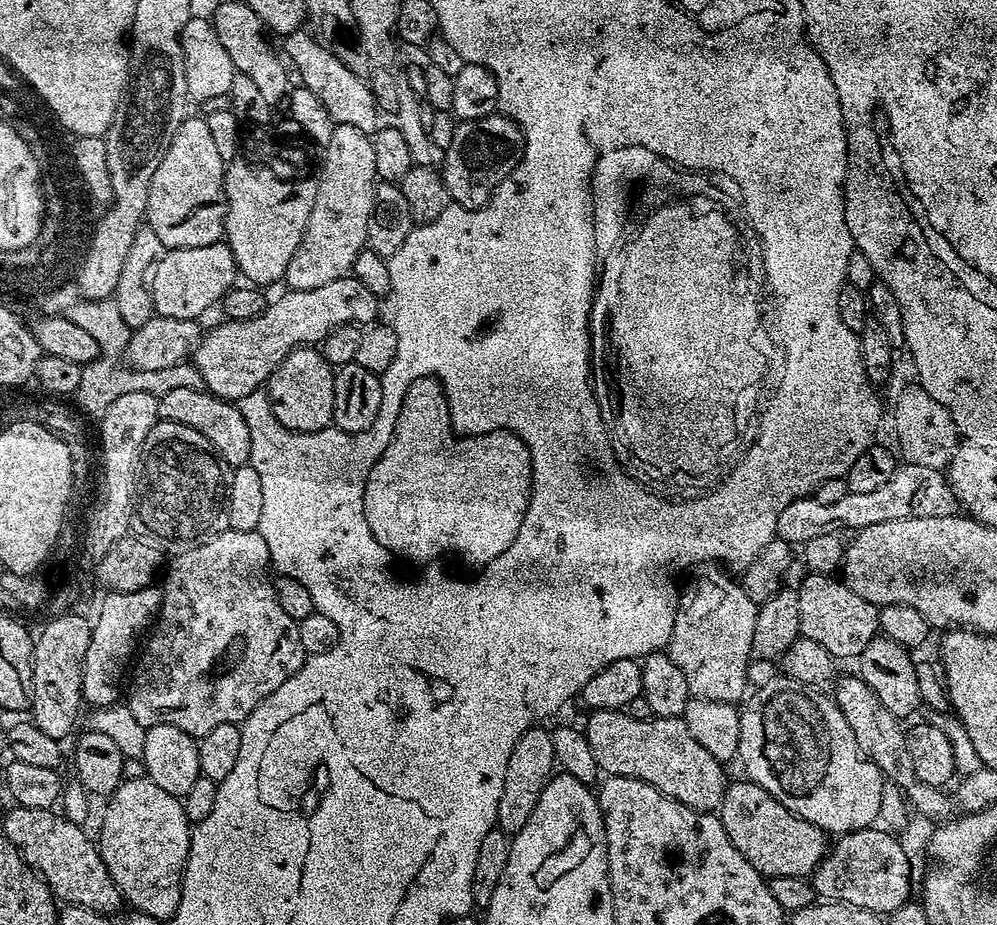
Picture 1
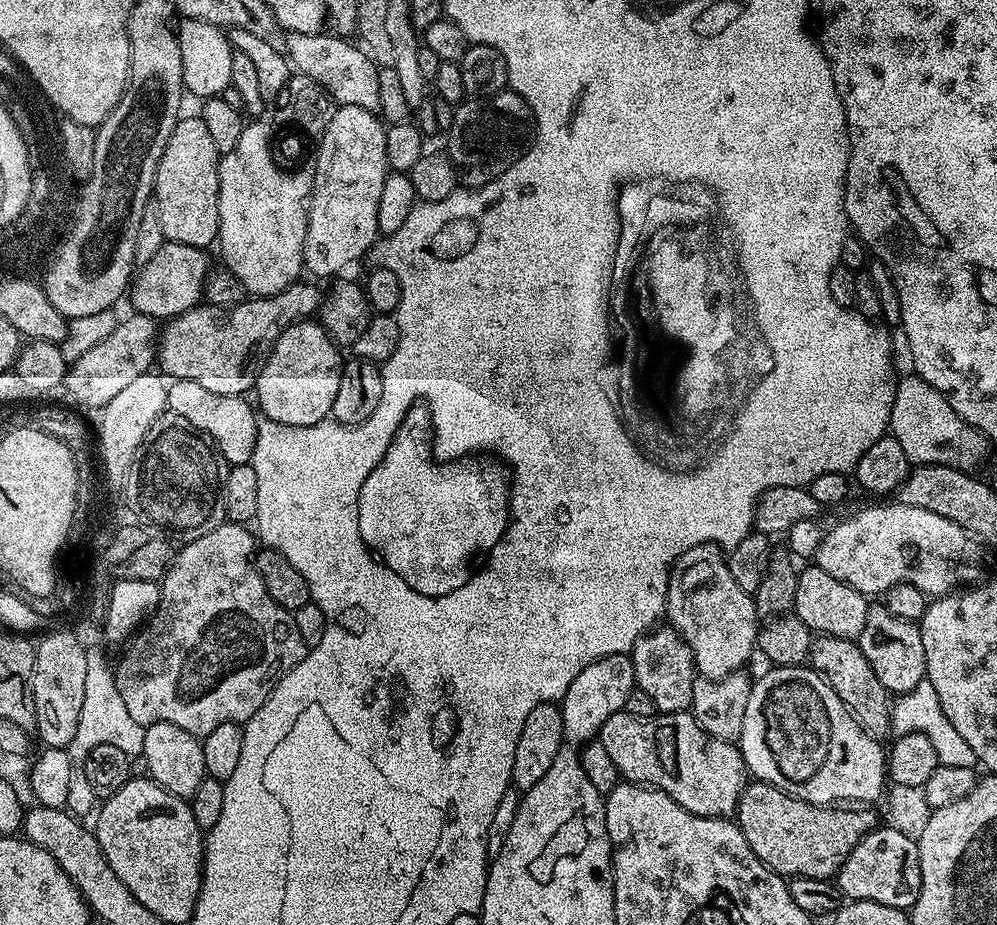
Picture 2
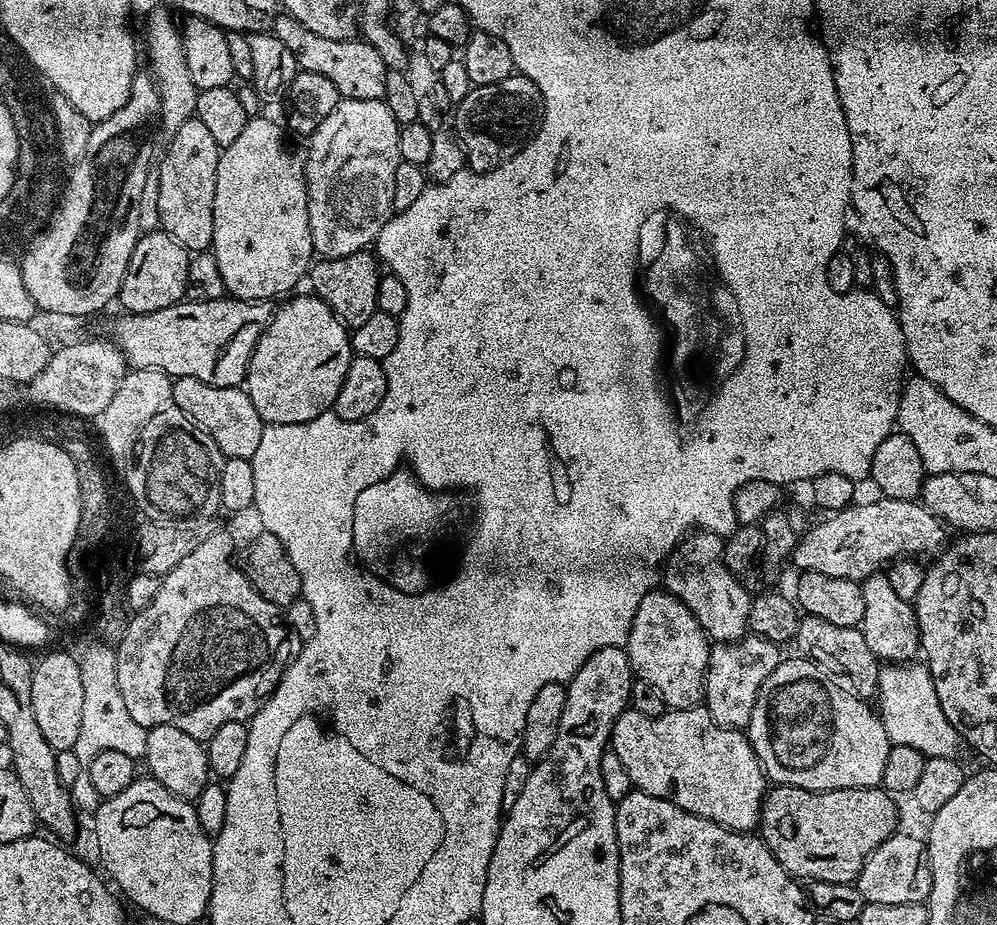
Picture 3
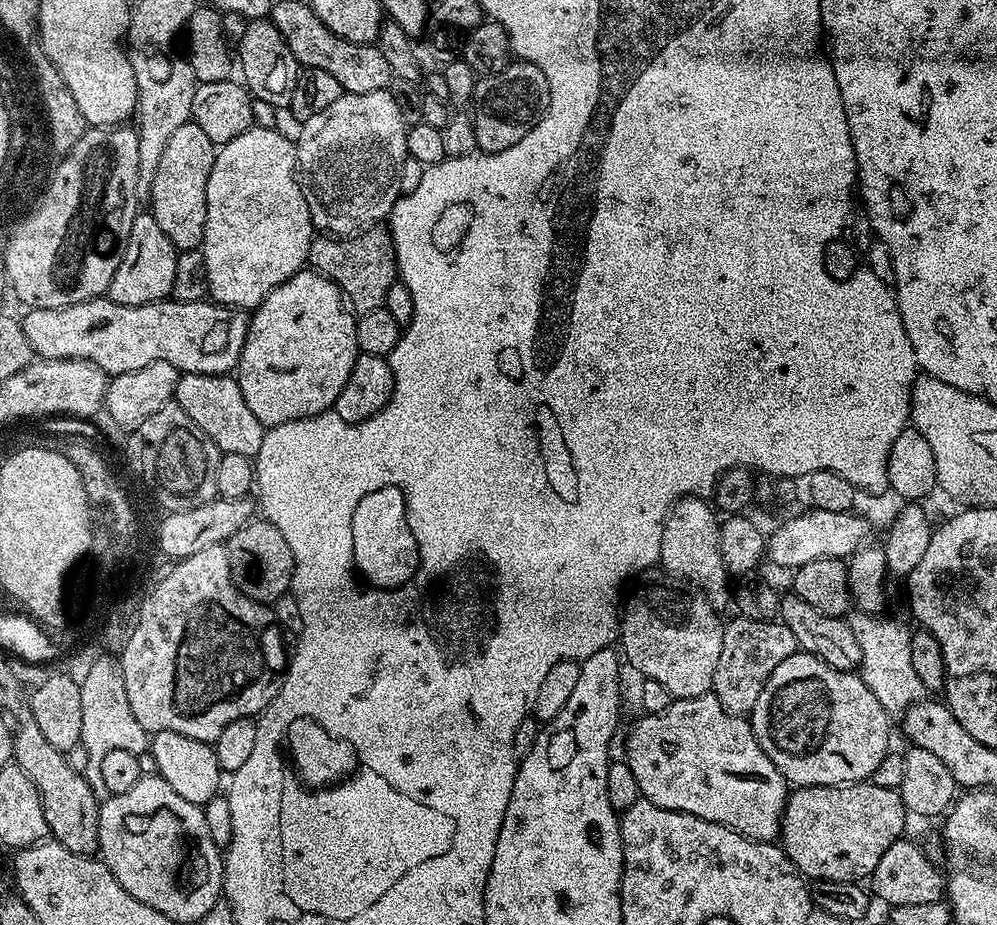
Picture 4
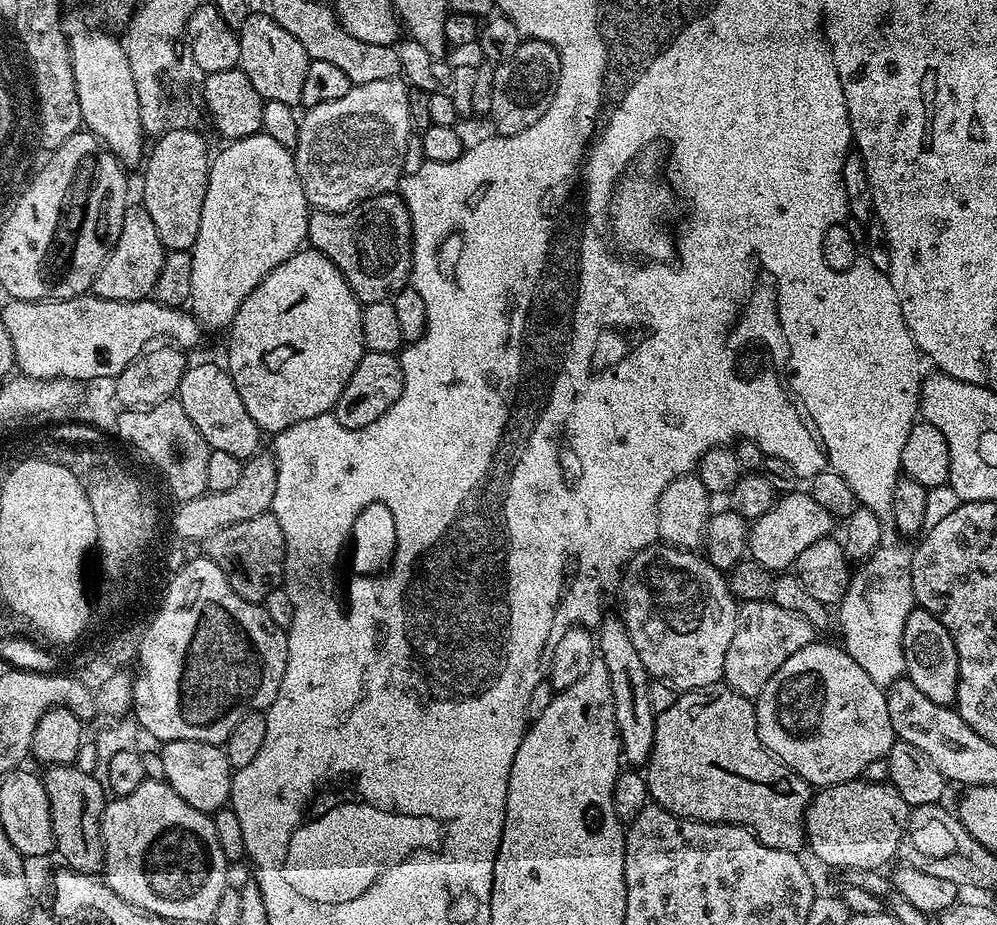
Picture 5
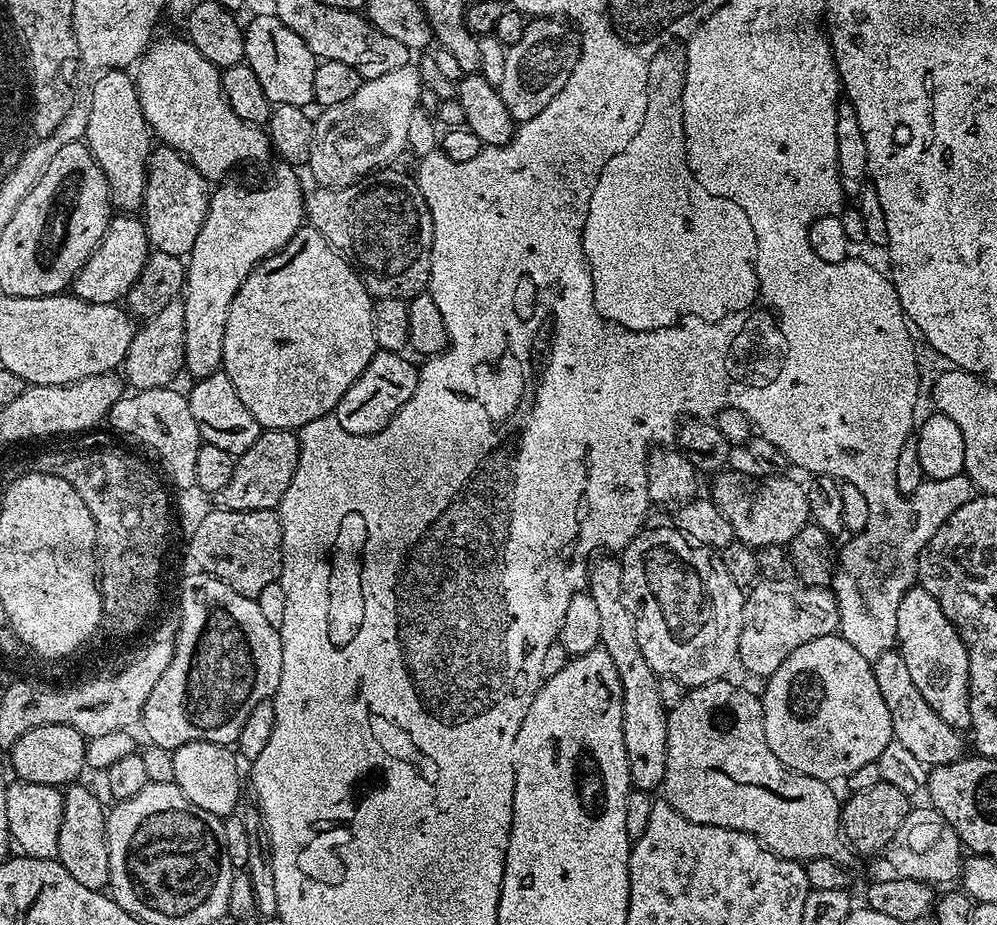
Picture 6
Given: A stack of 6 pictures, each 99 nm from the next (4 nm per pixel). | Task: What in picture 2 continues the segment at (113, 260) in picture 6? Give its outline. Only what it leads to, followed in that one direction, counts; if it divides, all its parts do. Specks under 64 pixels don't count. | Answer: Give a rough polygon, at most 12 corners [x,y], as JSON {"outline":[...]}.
{"outline":[[166,242],[130,285],[157,322],[197,307],[210,271],[202,248]]}

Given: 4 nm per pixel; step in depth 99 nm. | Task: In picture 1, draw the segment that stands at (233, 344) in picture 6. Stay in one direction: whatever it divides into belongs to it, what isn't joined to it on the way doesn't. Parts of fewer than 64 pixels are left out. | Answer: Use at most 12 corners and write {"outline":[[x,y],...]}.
{"outline":[[296,348],[266,385],[276,423],[321,432],[334,414],[333,365]]}

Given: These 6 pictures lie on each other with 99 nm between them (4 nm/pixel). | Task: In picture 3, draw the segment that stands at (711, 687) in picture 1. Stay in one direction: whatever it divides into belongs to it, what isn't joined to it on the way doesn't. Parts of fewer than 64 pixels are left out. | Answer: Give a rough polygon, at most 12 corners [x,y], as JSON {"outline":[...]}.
{"outline":[[693,531],[662,584],[709,641],[749,631],[752,596],[724,561],[724,540]]}

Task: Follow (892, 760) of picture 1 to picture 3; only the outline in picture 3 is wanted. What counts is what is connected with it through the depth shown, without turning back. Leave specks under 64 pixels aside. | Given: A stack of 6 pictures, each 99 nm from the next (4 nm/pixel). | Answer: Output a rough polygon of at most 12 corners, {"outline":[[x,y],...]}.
{"outline":[[801,615],[794,647],[841,688],[876,696],[882,667],[859,628]]}

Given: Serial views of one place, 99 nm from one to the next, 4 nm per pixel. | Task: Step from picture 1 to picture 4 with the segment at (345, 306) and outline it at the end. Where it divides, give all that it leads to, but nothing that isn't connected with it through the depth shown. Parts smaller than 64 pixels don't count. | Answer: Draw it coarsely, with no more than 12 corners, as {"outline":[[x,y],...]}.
{"outline":[[169,298],[30,308],[45,360],[109,377],[170,362],[222,376],[239,365],[241,309]]}

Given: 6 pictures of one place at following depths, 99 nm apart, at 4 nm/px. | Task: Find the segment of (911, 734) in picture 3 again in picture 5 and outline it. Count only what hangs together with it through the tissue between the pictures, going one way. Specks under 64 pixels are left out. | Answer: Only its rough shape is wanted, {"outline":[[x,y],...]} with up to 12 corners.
{"outline":[[892,530],[848,578],[845,652],[881,686],[905,675],[913,549]]}

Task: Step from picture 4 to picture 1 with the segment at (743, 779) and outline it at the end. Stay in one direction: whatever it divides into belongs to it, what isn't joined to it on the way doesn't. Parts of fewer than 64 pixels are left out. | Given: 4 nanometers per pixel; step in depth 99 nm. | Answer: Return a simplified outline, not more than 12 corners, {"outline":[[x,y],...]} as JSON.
{"outline":[[615,708],[582,731],[601,773],[719,809],[725,765],[681,717]]}

